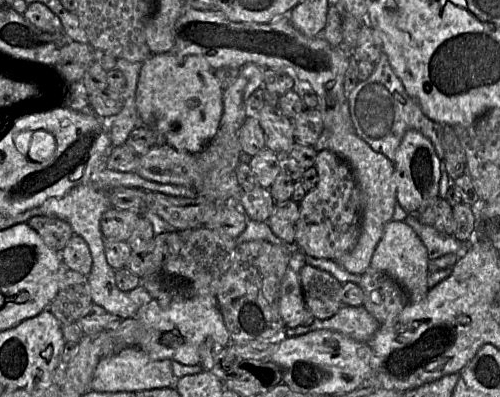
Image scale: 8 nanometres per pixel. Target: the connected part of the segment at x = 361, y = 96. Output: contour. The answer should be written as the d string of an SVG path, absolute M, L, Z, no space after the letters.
M381 52L379 59L375 63L372 74L366 80L359 81L355 88L347 95L347 98L350 116L356 134L367 142L374 151L385 155L394 163L396 150L400 145L404 134L407 130L414 129L422 133L432 142L442 167L444 162L444 149L441 139L436 134L437 126L441 124L437 124L426 118L427 116L422 112L417 101L406 92L403 83L392 69L385 52Z

